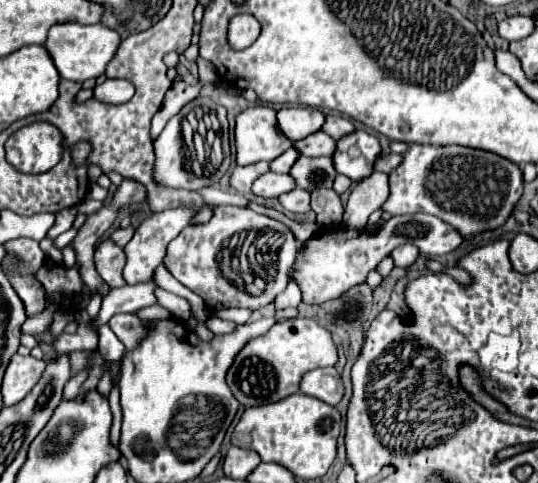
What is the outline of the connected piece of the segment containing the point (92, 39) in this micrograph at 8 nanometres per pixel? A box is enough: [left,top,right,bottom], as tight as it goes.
[44,23,120,81]

